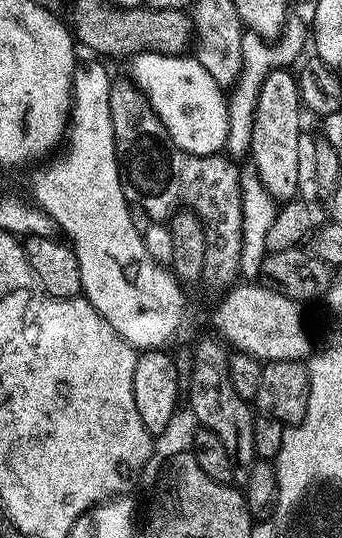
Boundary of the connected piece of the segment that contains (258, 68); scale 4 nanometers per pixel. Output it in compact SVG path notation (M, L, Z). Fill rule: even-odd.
M288 16L283 24L283 28L277 41L268 41L266 38L253 30L244 30L241 39L242 70L237 82L232 86L226 105L228 107L228 135L225 140L226 154L235 161L245 158L250 154L249 147L251 141L251 131L254 127L254 111L258 103L259 91L262 89L263 79L276 68L283 59L295 58L303 49L307 47L309 41L308 24L299 18Z

